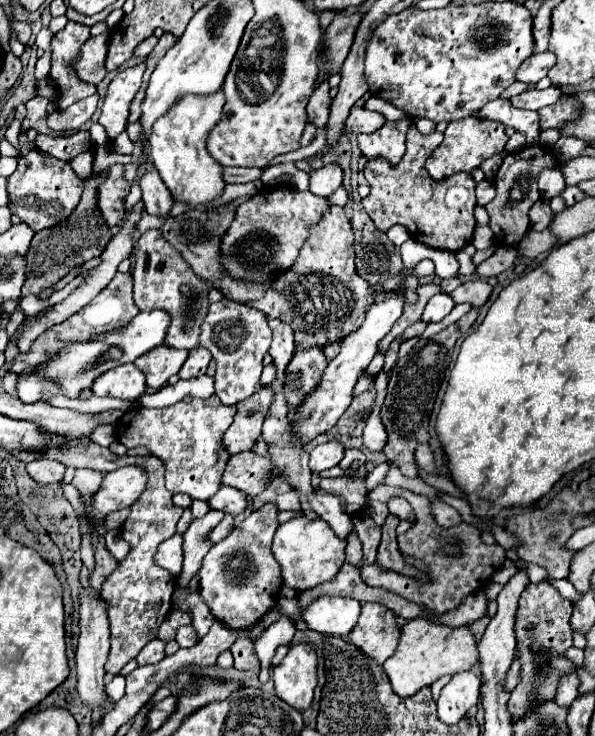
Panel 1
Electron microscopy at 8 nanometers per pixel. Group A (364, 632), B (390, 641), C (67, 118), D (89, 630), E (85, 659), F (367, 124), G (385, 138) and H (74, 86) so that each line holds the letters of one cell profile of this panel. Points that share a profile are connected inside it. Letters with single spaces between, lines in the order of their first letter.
A B
C
D E
F
G
H

